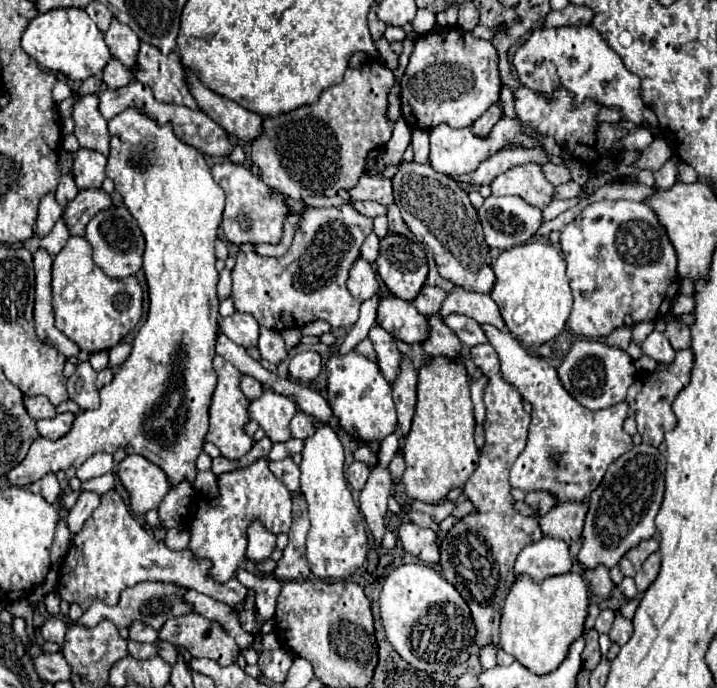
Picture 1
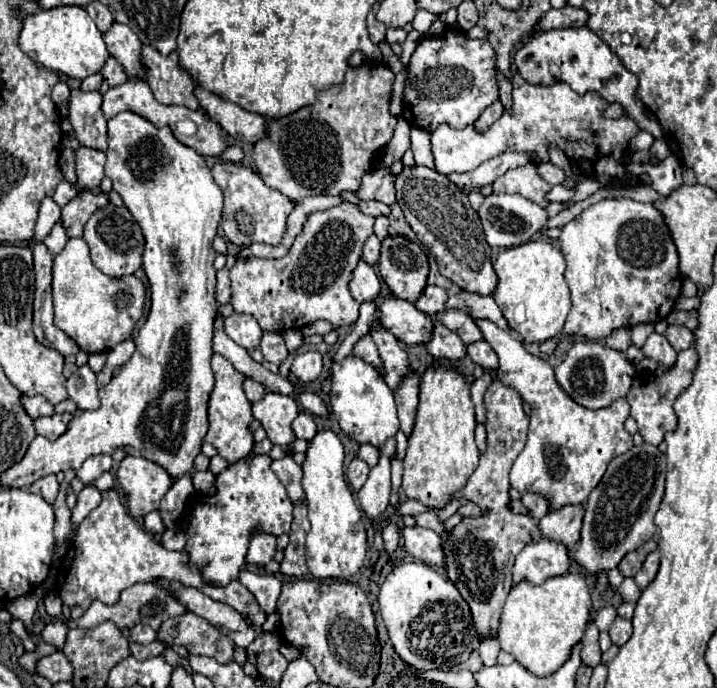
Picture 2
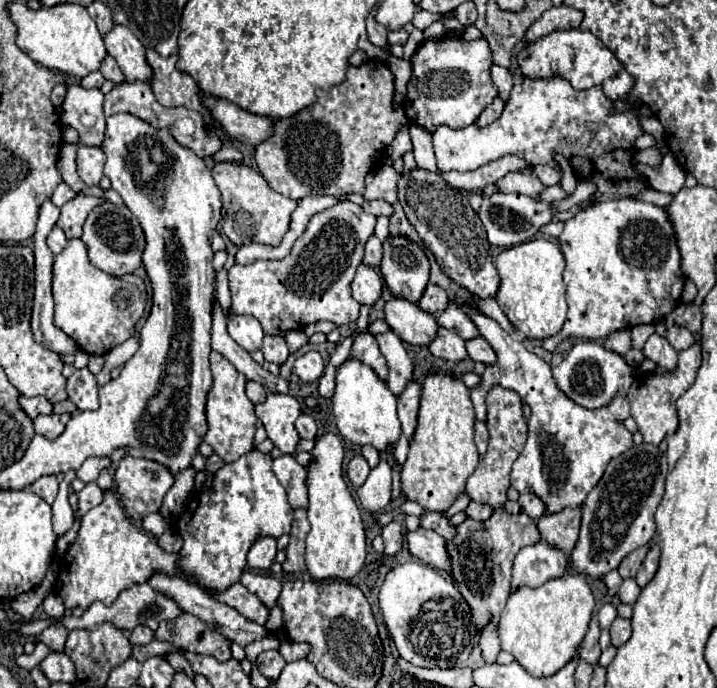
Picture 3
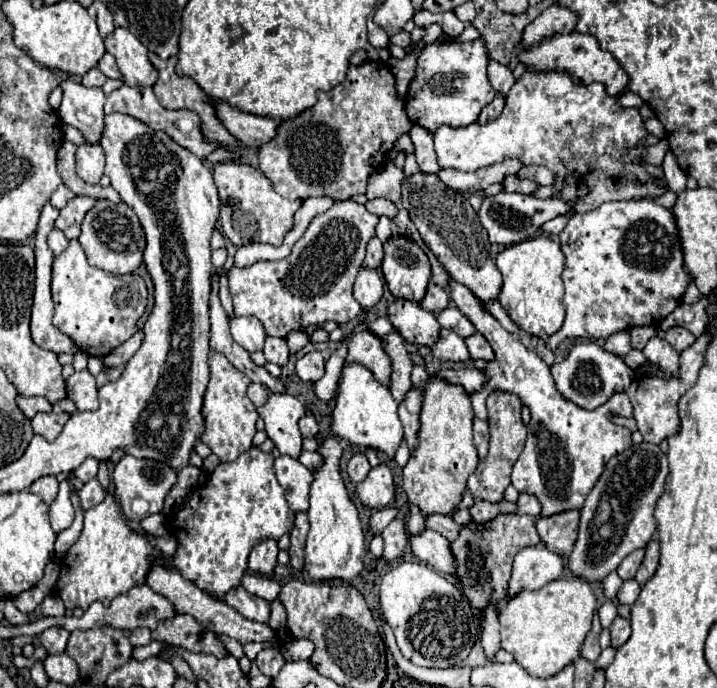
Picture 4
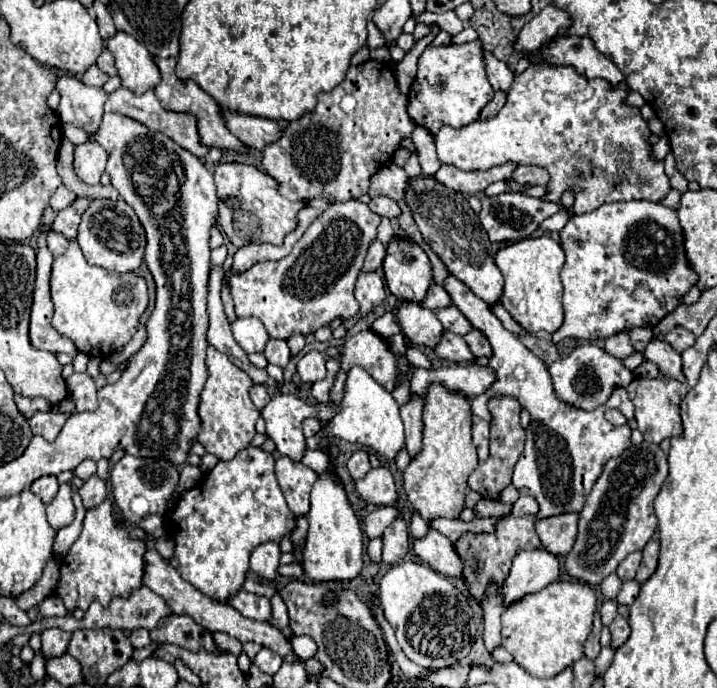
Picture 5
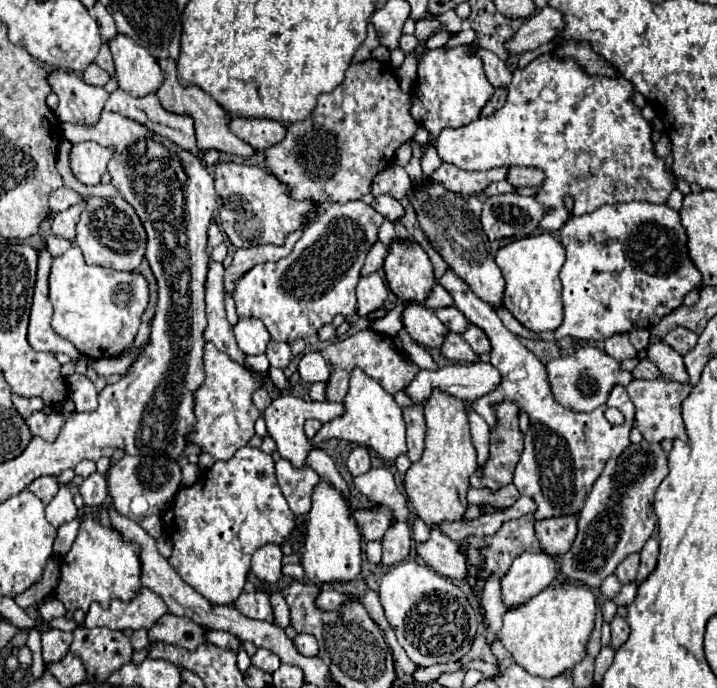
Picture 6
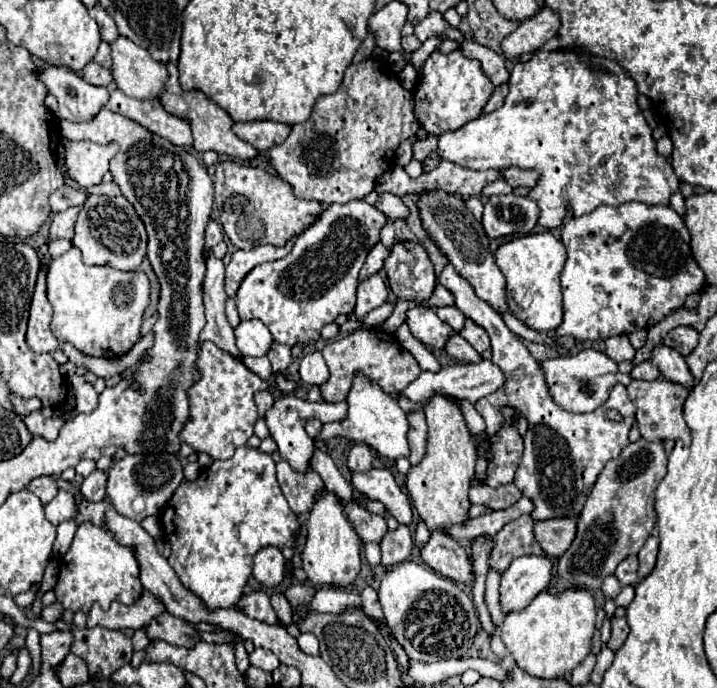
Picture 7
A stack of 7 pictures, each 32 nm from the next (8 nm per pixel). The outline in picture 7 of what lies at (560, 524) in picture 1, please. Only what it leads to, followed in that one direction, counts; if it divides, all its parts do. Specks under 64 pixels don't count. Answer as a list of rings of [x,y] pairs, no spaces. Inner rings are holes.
[[[550,518],[550,520],[534,522],[534,536],[548,556],[560,558],[570,548],[576,536],[576,520],[574,518]]]

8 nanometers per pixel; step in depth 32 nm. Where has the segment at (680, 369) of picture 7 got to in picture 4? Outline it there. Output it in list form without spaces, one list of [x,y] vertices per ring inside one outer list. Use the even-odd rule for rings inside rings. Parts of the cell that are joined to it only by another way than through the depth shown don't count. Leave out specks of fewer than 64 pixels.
[[[652,336],[642,352],[644,352],[646,360],[656,364],[666,374],[678,376],[678,352],[664,338]]]

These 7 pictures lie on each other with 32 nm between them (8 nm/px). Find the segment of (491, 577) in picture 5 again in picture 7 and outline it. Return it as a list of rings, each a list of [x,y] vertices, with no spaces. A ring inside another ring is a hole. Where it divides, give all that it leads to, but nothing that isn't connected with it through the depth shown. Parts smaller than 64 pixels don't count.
[[[520,516],[508,522],[494,538],[490,552],[490,568],[504,574],[514,558],[524,554],[544,554],[532,532],[532,516]]]

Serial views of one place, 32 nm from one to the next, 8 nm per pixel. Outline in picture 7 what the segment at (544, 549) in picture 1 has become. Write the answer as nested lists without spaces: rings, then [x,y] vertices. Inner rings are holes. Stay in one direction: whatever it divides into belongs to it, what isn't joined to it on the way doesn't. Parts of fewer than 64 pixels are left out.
[[[520,556],[502,574],[500,602],[504,612],[516,612],[548,588],[554,578],[554,564],[548,556]]]

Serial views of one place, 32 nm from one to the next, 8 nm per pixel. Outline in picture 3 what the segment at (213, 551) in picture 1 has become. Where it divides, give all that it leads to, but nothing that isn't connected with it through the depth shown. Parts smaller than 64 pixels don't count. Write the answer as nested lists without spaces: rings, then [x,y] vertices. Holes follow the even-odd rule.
[[[252,450],[214,474],[212,488],[192,494],[174,530],[184,538],[180,566],[198,578],[200,586],[226,590],[240,580],[246,554],[258,536],[282,536],[292,526],[292,506],[284,486],[272,472],[272,456]]]

